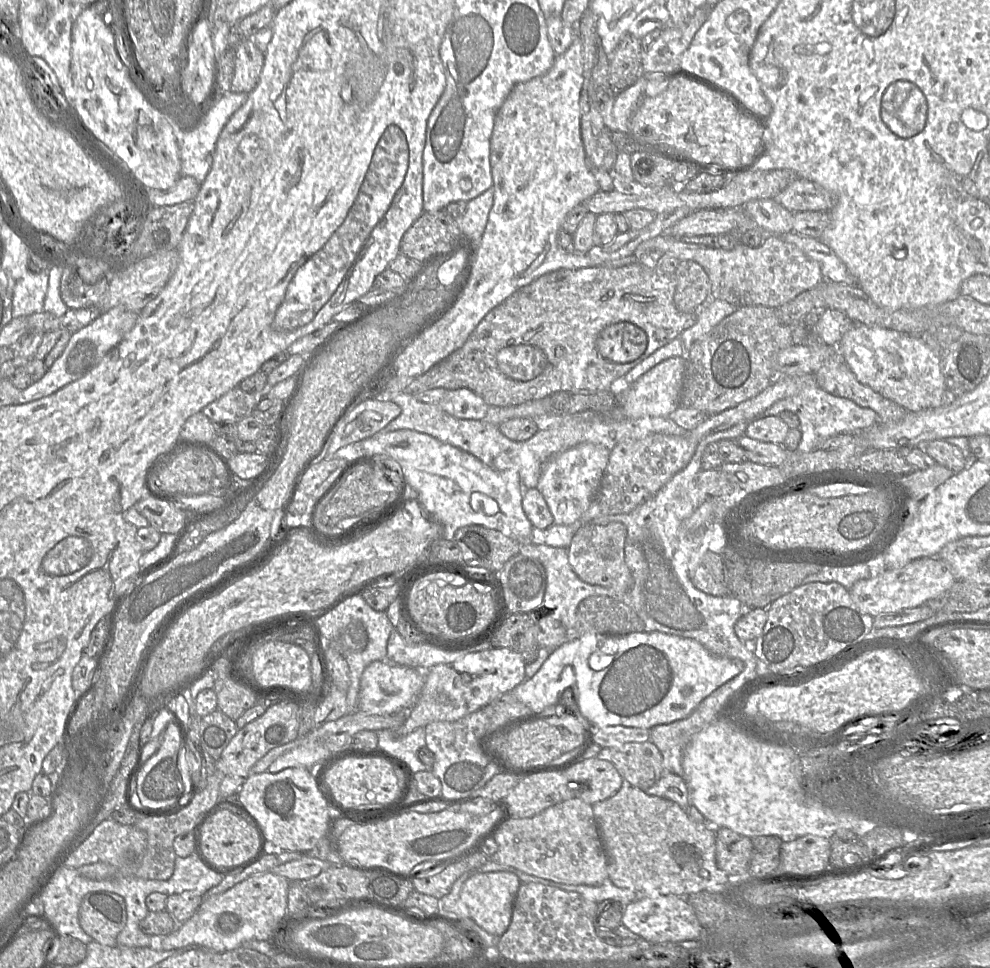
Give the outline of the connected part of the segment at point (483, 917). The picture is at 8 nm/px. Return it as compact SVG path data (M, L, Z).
M510 872L477 873L464 883L460 898L470 918L480 928L490 934L502 936L510 925L515 898L520 886L520 879Z

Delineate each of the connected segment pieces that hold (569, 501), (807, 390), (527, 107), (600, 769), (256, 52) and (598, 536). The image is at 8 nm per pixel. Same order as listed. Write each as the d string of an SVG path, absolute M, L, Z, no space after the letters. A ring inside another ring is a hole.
M584 443L552 457L543 464L536 488L545 498L554 517L554 524L570 525L581 521L598 491L609 456L610 450L606 447Z
M814 375L812 383L806 385L796 395L777 401L770 408L768 408L761 416L778 416L783 411L792 412L799 419L799 430L801 432L802 438L800 444L798 445L798 451L802 453L810 452L818 445L818 443L823 442L828 438L838 436L844 433L864 431L879 423L878 414L872 409L861 407L850 399L834 396L819 388L814 383Z
M576 35L572 41L570 47L561 55L557 55L553 66L545 74L532 78L528 81L518 83L510 91L495 116L494 128L490 140L490 165L493 180L493 205L489 212L487 225L482 235L481 241L476 247L476 255L471 269L471 275L468 285L457 302L457 304L437 323L426 330L420 335L413 343L411 343L396 359L394 363L394 369L391 376L386 380L384 390L375 394L374 396L393 396L404 392L407 386L417 377L426 373L434 365L441 360L448 357L454 351L458 350L466 342L472 331L481 322L481 320L496 306L501 304L504 300L510 297L520 288L530 284L537 278L547 273L559 270L559 269L578 269L587 268L592 266L608 266L608 267L621 267L638 261L638 258L634 255L612 261L611 264L594 265L592 260L587 254L580 253L565 253L557 245L557 235L561 230L563 220L567 213L575 206L582 204L590 197L600 191L597 180L593 175L593 169L590 166L581 138L581 123L580 123L580 93L583 85L583 66L582 66L582 41L578 35Z
M597 756L585 758L564 775L569 782L579 784L575 796L591 805L615 795L624 781L611 762Z
M252 39L244 40L236 49L230 91L250 93L258 84L263 64L264 53L256 47Z
M587 522L582 524L572 538L568 549L568 560L581 580L589 584L606 586L616 592L617 600L623 596L633 585L633 576L625 561L625 541L627 528L621 522L607 525Z

